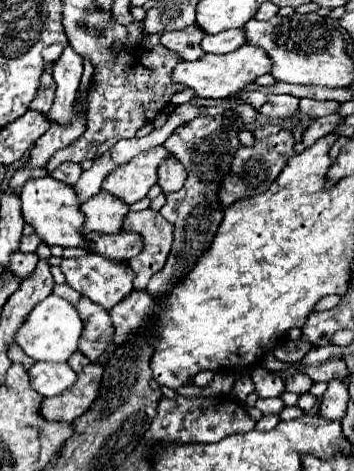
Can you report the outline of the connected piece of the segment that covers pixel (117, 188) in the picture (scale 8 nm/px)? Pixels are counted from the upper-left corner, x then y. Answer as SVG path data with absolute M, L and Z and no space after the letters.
M164 146L150 148L148 152L142 152L128 164L120 166L112 176L108 176L102 184L102 190L112 192L112 196L134 204L142 198L146 198L148 190L158 182L158 166L172 156Z

